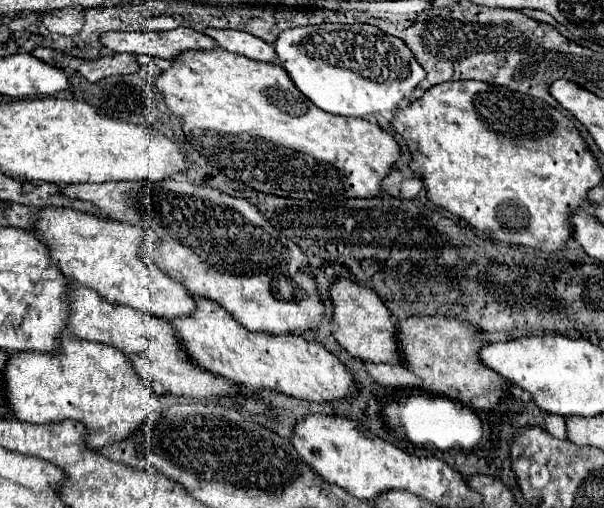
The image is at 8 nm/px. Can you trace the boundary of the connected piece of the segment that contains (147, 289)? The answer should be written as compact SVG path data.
M44 208L36 216L38 220L34 232L44 244L50 246L52 260L70 280L96 290L110 302L120 302L122 306L148 312L168 322L196 310L194 296L186 286L180 286L180 282L160 272L158 266L146 264L140 258L140 248L146 242L158 242L156 234L150 230L140 230L140 226L130 226L124 222L110 222L106 218L96 218L70 208Z

